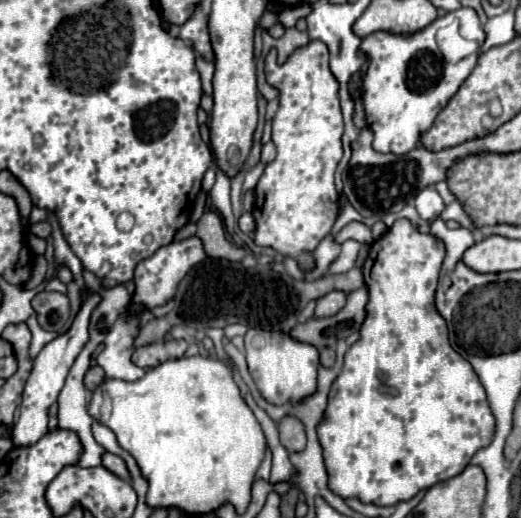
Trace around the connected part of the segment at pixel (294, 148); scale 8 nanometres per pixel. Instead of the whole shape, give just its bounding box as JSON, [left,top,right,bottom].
[255,41,343,269]

